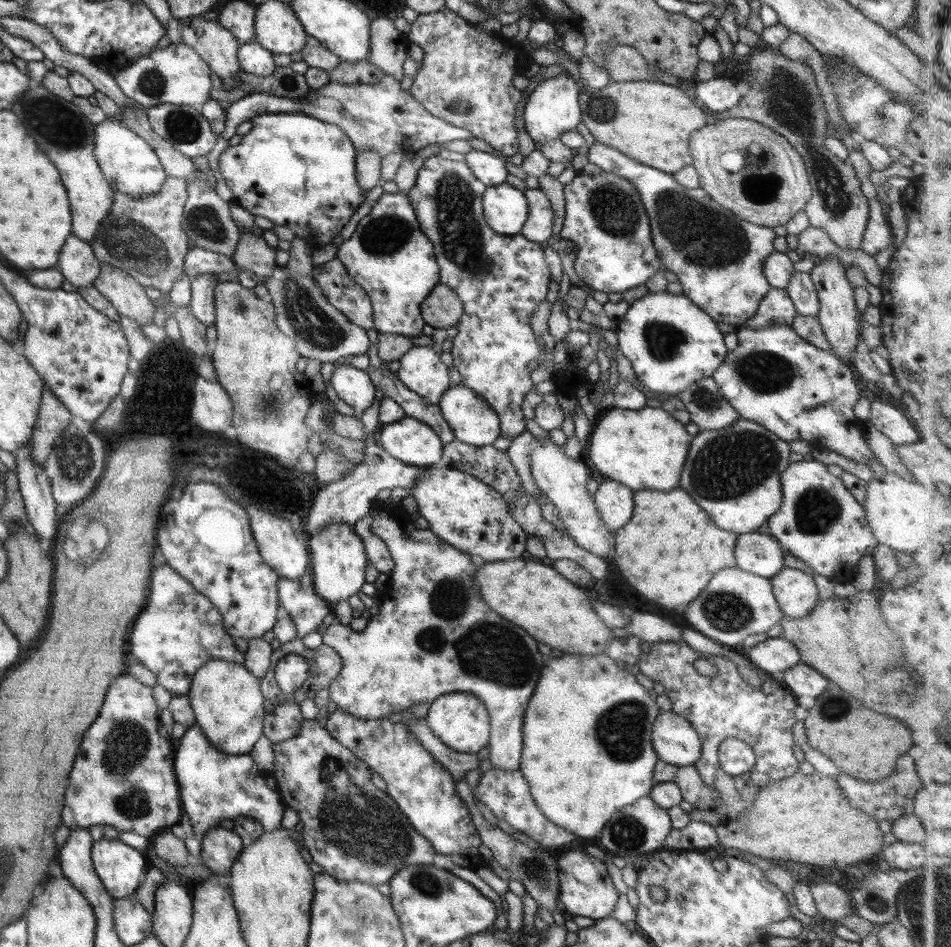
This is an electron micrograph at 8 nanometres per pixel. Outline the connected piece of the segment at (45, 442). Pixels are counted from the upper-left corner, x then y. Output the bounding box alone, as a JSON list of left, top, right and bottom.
[30,386,71,468]

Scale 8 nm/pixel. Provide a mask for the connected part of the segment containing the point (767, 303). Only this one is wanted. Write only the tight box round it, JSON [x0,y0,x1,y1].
[743,287,795,328]

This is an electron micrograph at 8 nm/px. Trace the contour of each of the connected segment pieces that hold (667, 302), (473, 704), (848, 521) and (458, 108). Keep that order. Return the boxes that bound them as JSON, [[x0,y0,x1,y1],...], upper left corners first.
[[616,292,727,396],[426,693,489,753],[767,459,877,583],[408,7,529,156]]

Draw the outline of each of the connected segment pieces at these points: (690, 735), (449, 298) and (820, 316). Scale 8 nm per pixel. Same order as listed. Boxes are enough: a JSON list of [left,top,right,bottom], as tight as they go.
[[651,711,701,766],[420,282,463,329],[808,257,857,363]]

